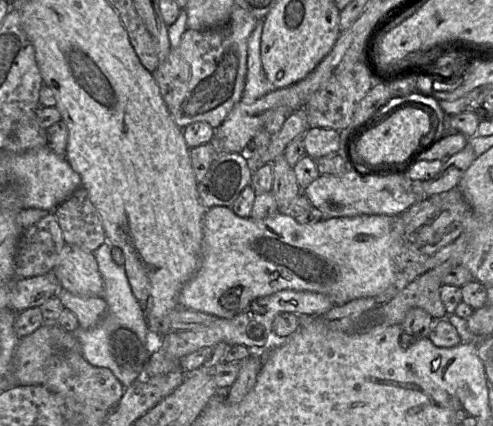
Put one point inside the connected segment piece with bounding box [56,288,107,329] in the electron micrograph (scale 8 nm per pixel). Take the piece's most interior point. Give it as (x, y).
(88, 310)

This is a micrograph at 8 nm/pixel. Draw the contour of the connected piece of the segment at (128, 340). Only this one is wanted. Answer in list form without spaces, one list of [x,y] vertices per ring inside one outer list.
[[[119,328],[111,337],[111,351],[118,365],[126,369],[144,369],[149,358],[145,346],[129,329]]]

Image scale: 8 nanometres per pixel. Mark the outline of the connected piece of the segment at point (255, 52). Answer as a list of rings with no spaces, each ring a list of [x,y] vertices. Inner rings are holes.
[[[259,20],[248,39],[247,74],[245,87],[240,102],[251,104],[257,99],[275,90],[264,73],[261,56],[260,42],[263,30],[263,20]]]

